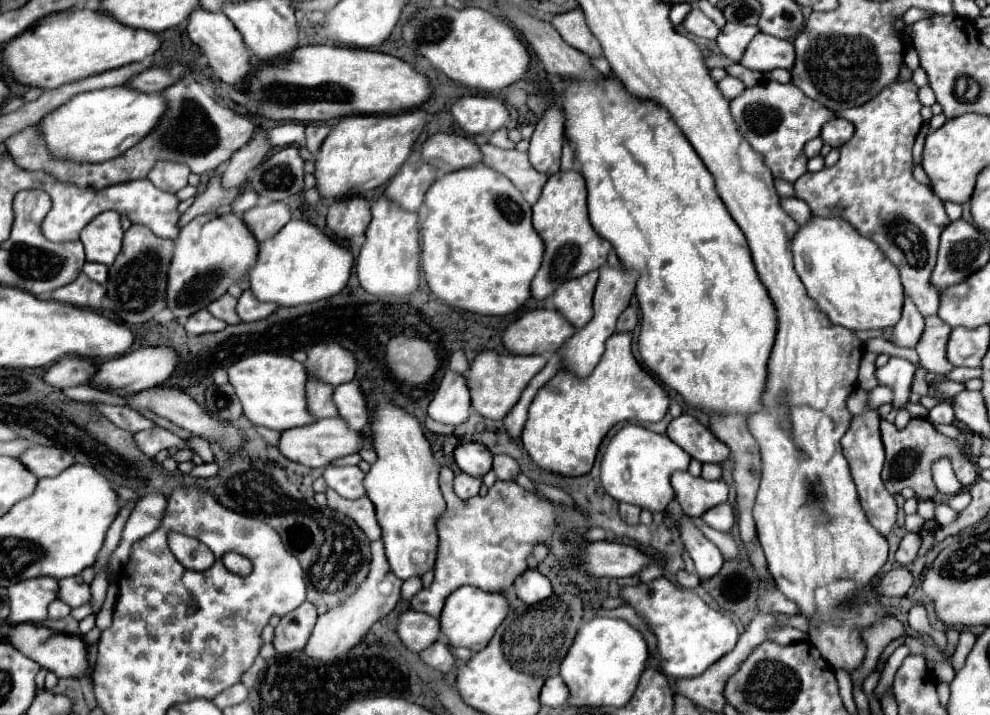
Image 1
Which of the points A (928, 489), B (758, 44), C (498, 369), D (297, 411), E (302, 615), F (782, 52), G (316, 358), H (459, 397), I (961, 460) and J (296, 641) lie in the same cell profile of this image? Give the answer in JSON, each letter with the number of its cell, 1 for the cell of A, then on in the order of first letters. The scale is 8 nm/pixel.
{"A":1,"B":2,"C":3,"D":4,"E":5,"F":2,"G":6,"H":7,"I":1,"J":5}

